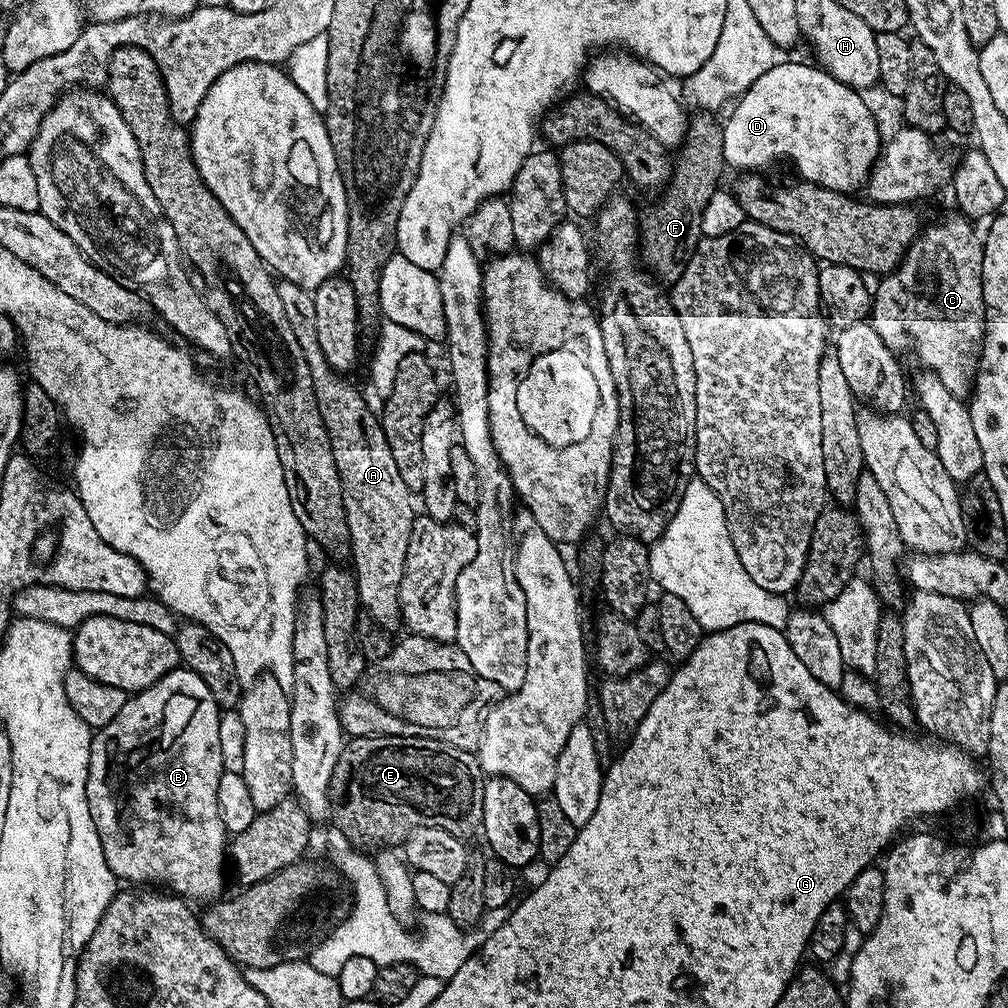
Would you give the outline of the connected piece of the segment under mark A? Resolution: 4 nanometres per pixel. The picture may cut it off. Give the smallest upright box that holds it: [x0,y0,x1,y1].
[276,280,417,630]

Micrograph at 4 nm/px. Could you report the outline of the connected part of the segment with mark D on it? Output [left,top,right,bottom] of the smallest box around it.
[722,62,882,193]

